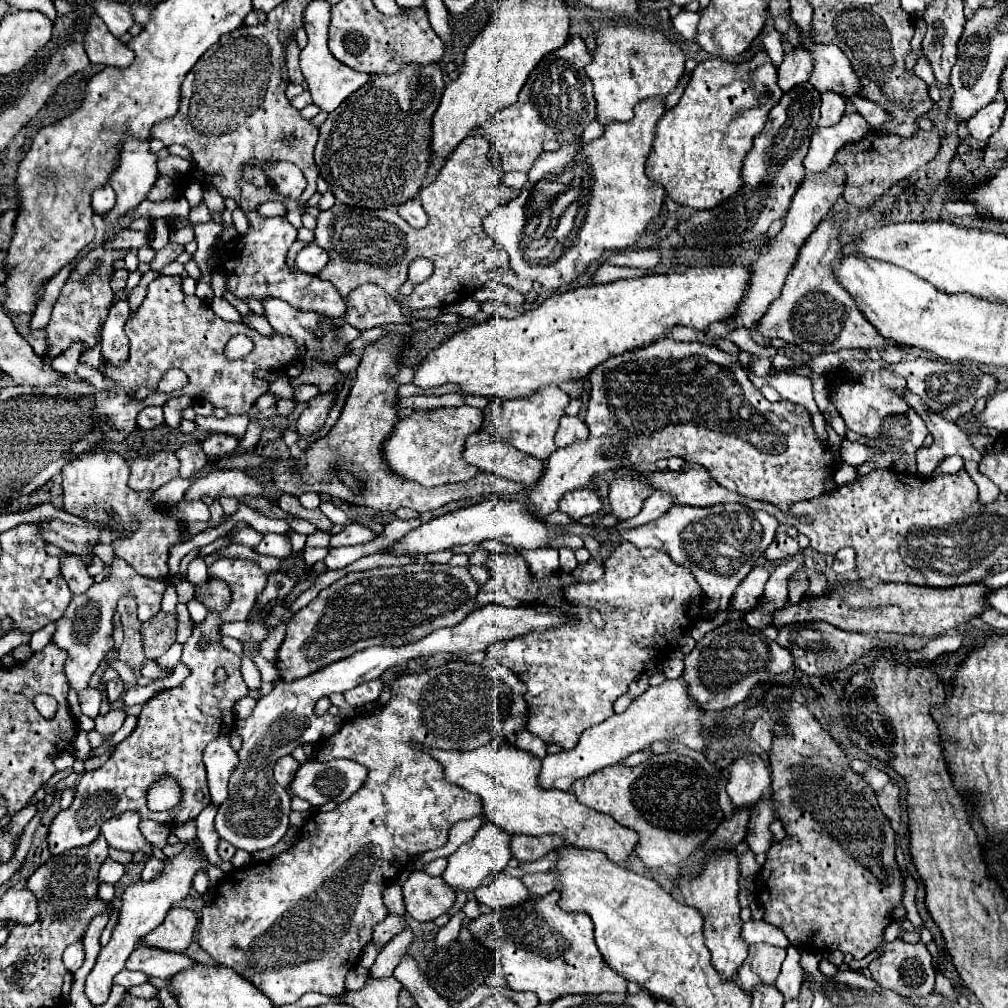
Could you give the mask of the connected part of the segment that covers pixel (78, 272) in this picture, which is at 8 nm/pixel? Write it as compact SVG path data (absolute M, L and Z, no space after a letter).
M103 241L97 247L93 247L87 255L83 255L83 259L73 267L73 271L71 271L69 279L65 281L61 295L53 307L51 321L45 327L45 333L47 333L45 357L55 359L55 357L63 355L75 341L83 343L83 351L89 351L97 345L101 325L107 319L109 309L113 307L113 291L109 287L109 281L115 273L113 263L119 259L125 259L127 253L129 253L129 249L105 249L105 241Z

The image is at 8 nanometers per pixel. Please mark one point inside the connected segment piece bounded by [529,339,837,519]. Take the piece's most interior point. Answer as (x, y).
(690, 400)

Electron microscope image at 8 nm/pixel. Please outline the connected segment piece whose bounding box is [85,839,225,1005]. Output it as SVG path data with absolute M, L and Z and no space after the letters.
M197 839L195 841L189 841L189 847L181 855L177 855L177 857L173 857L173 859L169 859L165 863L165 869L163 869L163 873L157 879L153 879L151 883L149 881L139 881L139 883L135 883L135 885L131 885L131 887L125 889L123 899L121 899L123 905L121 905L121 911L119 911L117 927L115 927L115 931L111 935L109 945L105 945L101 949L101 953L97 957L97 965L89 973L87 983L85 983L85 993L87 993L87 997L91 999L93 1005L103 1005L109 999L109 993L111 993L111 987L113 987L113 977L125 967L125 961L131 955L131 951L135 949L135 945L139 943L139 939L143 935L147 935L149 931L153 931L159 923L163 923L167 911L175 903L179 903L181 899L187 897L187 893L191 889L191 883L193 883L193 875L195 875L197 869L205 869L209 873L209 879L211 879L211 887L213 889L223 879L225 873L219 867L213 867L205 859L197 857L195 851L199 847L201 845L197 843Z

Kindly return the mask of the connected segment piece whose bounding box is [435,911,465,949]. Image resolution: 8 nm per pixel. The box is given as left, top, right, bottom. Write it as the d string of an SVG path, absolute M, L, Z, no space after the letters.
M459 911L459 913L455 913L455 915L449 919L449 923L447 923L445 927L441 927L441 931L437 933L437 939L435 939L435 943L437 943L437 947L439 947L439 949L447 947L453 939L457 939L463 919L465 919L465 913L463 913L463 911Z

